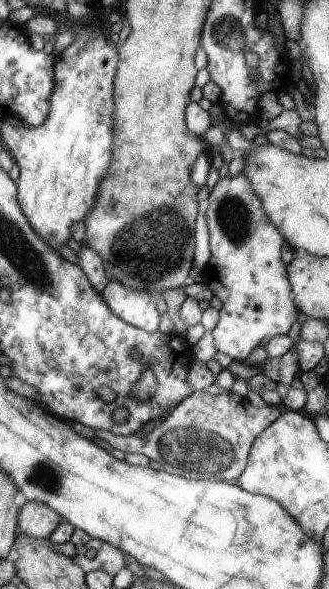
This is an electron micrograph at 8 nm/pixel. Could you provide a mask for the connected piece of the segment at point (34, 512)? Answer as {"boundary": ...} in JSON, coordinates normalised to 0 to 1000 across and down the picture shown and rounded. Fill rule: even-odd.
{"boundary":[[[73,849],[61,857],[58,903],[88,907],[94,912],[149,913],[158,902],[167,902],[185,886],[201,885],[146,857]]]}

